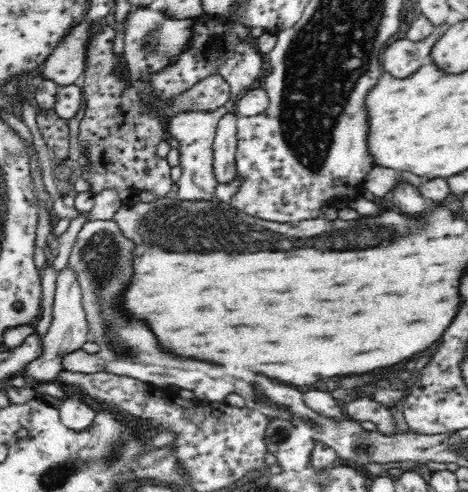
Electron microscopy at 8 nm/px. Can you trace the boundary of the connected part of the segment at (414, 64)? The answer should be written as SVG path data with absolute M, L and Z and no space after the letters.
M442 24L442 26L434 28L433 34L420 43L402 39L384 46L380 58L381 68L396 78L406 78L420 66L430 63L430 48L450 26L452 24Z

